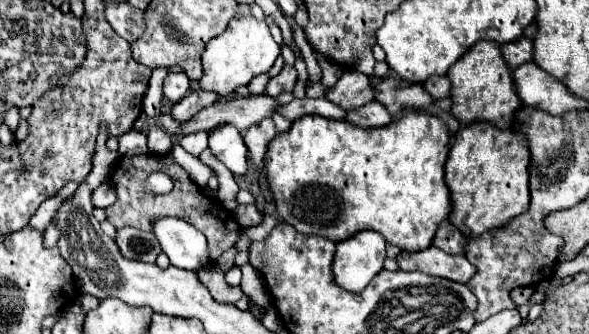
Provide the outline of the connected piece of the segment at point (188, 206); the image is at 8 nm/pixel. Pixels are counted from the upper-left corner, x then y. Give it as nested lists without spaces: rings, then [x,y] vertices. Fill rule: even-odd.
[[[135,155],[135,157],[121,157],[111,181],[115,185],[115,193],[117,193],[117,201],[113,205],[109,205],[107,211],[107,221],[111,221],[115,225],[115,229],[121,227],[134,227],[143,231],[152,232],[151,221],[153,219],[161,219],[161,217],[179,217],[187,223],[191,223],[193,227],[197,227],[209,241],[209,251],[213,255],[213,259],[217,259],[223,251],[227,251],[229,247],[233,247],[237,243],[239,237],[239,225],[235,221],[235,215],[225,209],[217,199],[207,197],[191,179],[189,175],[173,161],[171,155],[165,155],[159,159],[159,155]],[[151,171],[165,171],[171,179],[173,179],[173,191],[167,195],[147,195],[143,191],[143,181],[147,175],[151,175]]]

